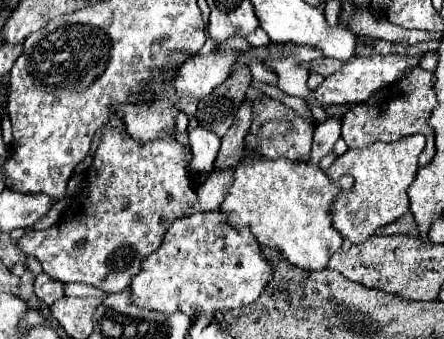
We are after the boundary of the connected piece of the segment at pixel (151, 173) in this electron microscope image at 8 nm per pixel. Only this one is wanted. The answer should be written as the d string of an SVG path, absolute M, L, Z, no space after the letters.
M105 126L101 144L95 152L97 168L87 174L81 190L73 196L73 204L61 214L59 222L47 230L27 230L17 246L25 256L41 262L43 272L59 282L81 282L103 290L105 294L123 292L131 278L141 270L143 260L153 254L171 222L195 202L195 192L189 186L187 162L189 146L177 142L173 136L161 136L149 142L133 140L119 126Z

